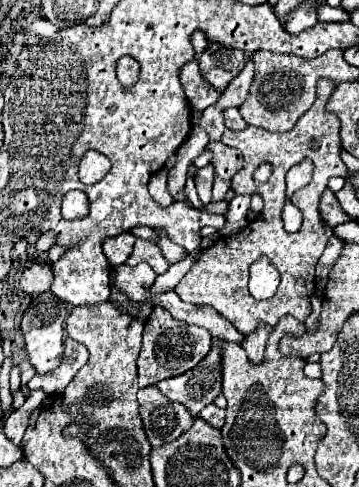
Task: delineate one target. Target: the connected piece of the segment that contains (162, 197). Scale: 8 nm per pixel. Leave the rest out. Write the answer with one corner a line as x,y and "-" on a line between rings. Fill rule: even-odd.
161,168
159,172
153,174
153,178
149,180
149,194
163,208
173,204
173,198
167,192
167,168

